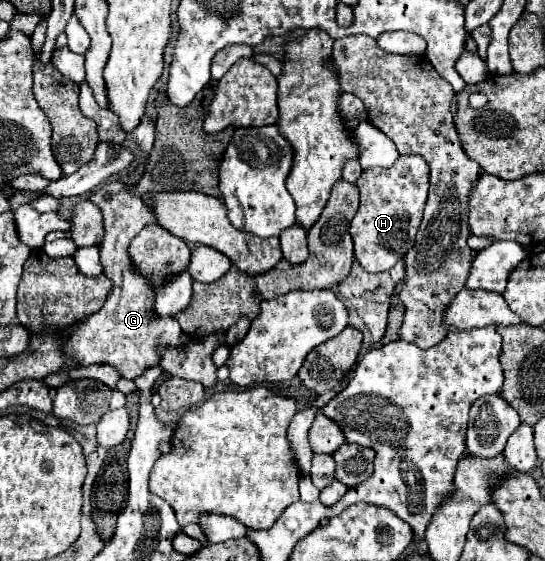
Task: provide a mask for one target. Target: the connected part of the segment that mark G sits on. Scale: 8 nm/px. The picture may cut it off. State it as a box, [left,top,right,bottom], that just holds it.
[65,181,185,379]

